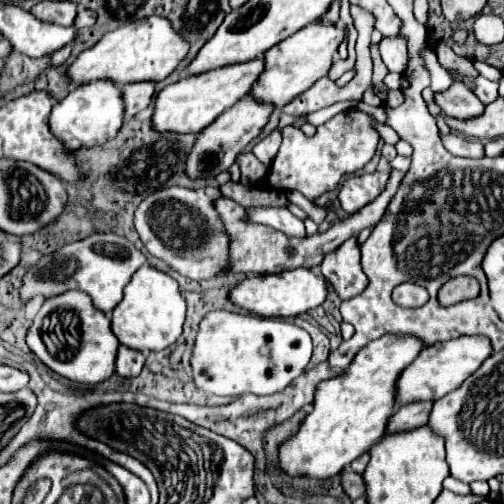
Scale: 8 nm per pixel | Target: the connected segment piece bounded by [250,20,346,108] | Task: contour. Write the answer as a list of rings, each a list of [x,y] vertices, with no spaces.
[[[328,20],[314,22],[306,28],[302,28],[298,34],[282,40],[274,48],[270,48],[264,56],[266,60],[266,72],[262,72],[262,80],[254,84],[254,92],[250,96],[256,96],[256,100],[266,100],[278,108],[292,102],[296,96],[306,92],[316,80],[328,74],[332,66],[332,58],[338,52],[338,46],[346,38],[346,30],[338,24],[332,24]]]

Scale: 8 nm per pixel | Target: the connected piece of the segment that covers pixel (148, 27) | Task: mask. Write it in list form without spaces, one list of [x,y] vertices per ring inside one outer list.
[[[150,16],[122,26],[114,32],[108,32],[94,48],[78,56],[78,60],[68,70],[68,76],[72,80],[72,88],[100,78],[110,78],[118,86],[144,80],[160,82],[178,68],[178,64],[186,58],[188,50],[188,40],[172,28],[170,20],[166,20],[164,16]]]

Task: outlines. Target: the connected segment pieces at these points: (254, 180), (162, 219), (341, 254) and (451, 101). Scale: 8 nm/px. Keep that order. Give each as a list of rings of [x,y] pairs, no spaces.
[[[244,152],[242,156],[238,156],[238,164],[240,164],[240,182],[244,186],[254,186],[258,184],[258,180],[262,180],[268,172],[268,168],[252,154],[252,152]]]
[[[170,186],[146,196],[134,214],[134,228],[146,250],[164,260],[170,268],[190,280],[206,280],[228,268],[228,236],[224,234],[212,200],[220,196],[218,188],[182,188]]]
[[[352,236],[346,242],[342,242],[340,248],[326,254],[320,264],[320,272],[332,284],[332,288],[338,292],[342,300],[362,294],[368,280],[360,266],[358,238]]]
[[[452,84],[448,92],[436,94],[436,102],[442,106],[446,116],[456,120],[470,120],[482,116],[486,108],[464,84]]]

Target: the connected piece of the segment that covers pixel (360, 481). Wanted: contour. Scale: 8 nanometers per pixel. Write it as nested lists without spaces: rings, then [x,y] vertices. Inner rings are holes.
[[[346,468],[346,470],[342,472],[342,486],[344,486],[346,494],[348,494],[352,500],[356,500],[356,498],[360,498],[360,496],[366,494],[364,478],[362,478],[360,474],[356,474],[354,470],[350,470],[350,468]]]

